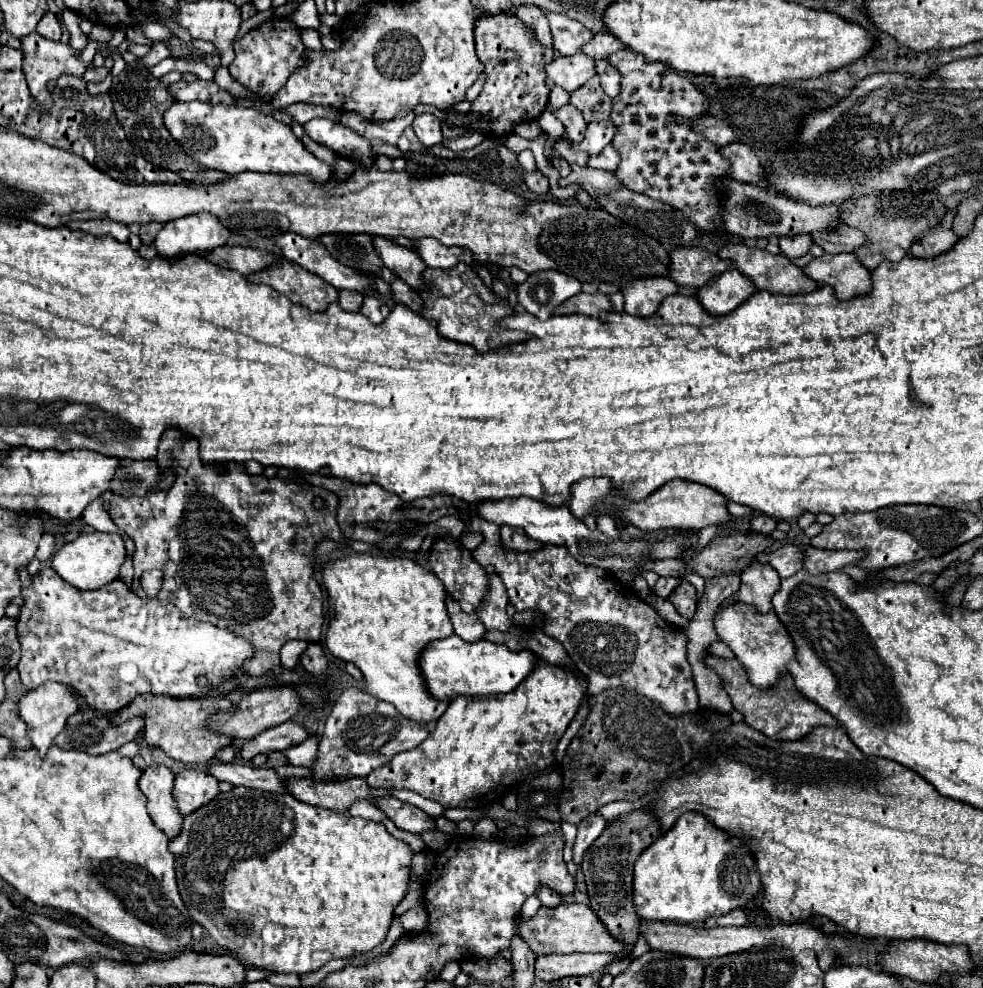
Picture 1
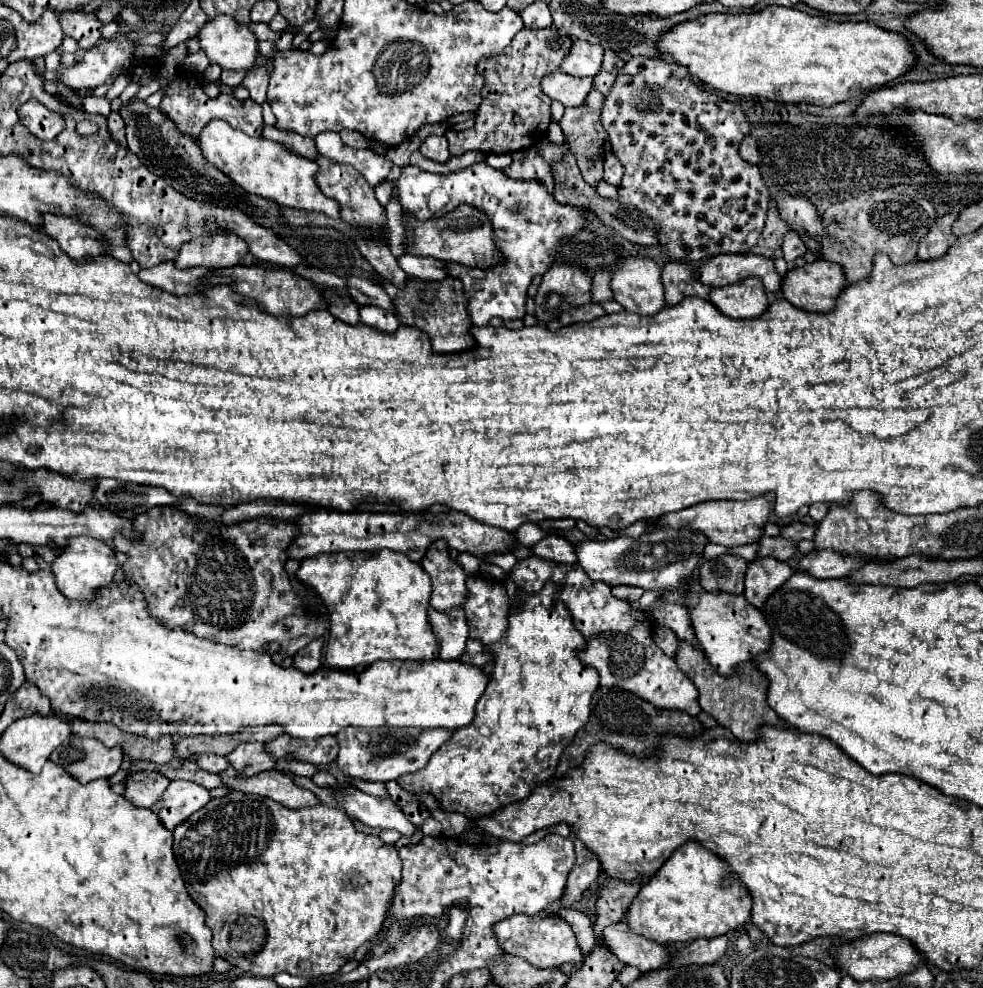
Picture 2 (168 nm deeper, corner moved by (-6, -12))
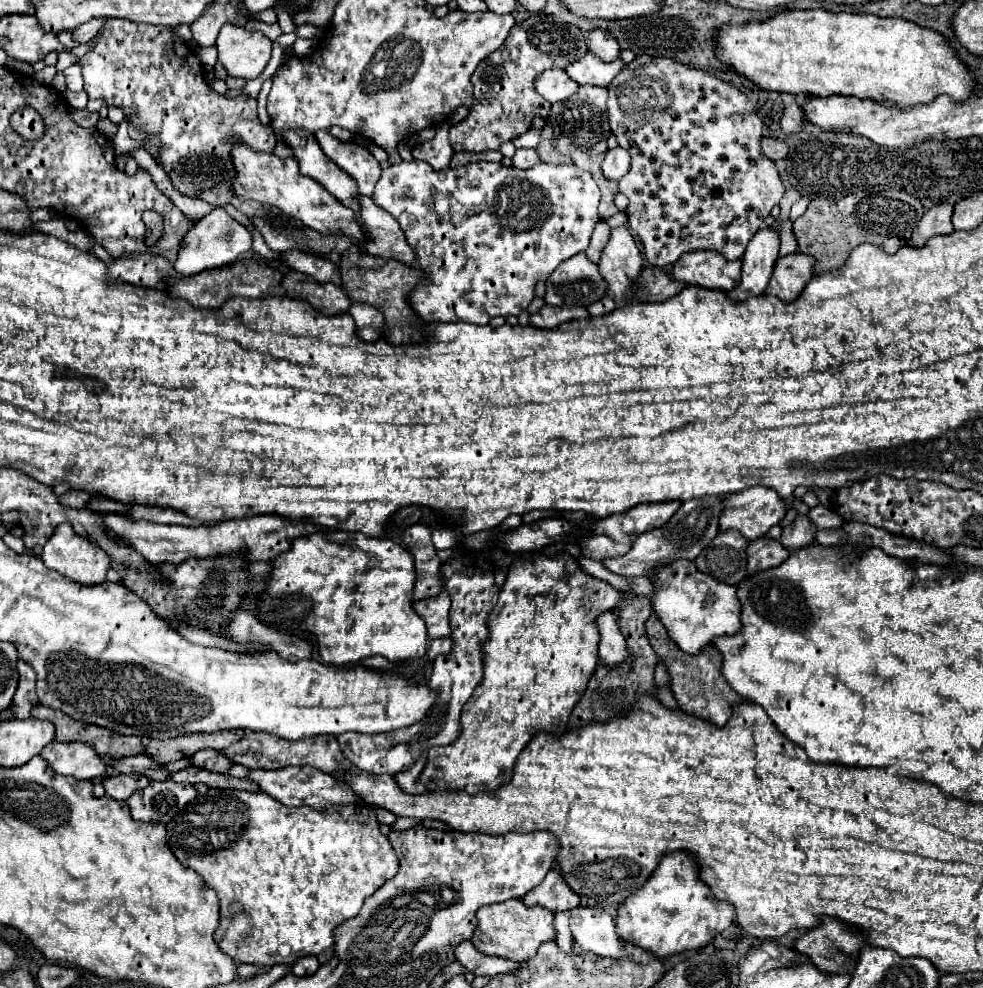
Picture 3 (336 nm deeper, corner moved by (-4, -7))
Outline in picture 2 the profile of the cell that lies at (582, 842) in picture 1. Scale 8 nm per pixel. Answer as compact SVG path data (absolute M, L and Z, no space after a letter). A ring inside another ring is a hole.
M575 844L575 852L577 852L577 862L575 868L569 874L567 880L567 888L561 900L563 908L571 908L581 900L581 894L599 878L601 874L601 862L593 856L593 852L589 852L589 848L585 848L585 844Z

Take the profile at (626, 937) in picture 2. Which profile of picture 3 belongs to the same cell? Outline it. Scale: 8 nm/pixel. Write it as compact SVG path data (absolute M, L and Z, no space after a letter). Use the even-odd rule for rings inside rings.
M575 907L569 911L569 929L575 945L585 951L593 951L605 957L623 957L625 949L615 933L615 921L611 915L599 911L599 907Z

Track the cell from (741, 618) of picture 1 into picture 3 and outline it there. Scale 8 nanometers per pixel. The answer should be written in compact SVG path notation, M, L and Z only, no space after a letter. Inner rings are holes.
M683 559L679 563L669 563L659 575L655 575L653 587L653 611L663 623L667 635L671 635L671 641L685 653L697 653L715 637L733 635L741 629L741 603L735 595L735 587L701 573L695 563Z

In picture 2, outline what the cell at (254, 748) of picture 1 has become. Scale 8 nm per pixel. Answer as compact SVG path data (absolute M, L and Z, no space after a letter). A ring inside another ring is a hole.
M247 742L247 744L239 744L229 756L227 760L231 762L231 766L235 770L245 772L247 776L255 776L259 772L271 770L275 768L277 760L273 760L273 756L269 756L269 752L265 752L265 744L263 742Z

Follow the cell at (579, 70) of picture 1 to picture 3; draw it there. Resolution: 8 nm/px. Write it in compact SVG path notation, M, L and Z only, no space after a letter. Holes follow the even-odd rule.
M549 69L535 79L535 89L545 101L557 103L573 95L579 89L579 85L563 69Z

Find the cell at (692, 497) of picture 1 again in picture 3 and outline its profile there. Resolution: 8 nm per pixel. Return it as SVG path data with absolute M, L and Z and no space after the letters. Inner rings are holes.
M763 485L739 491L739 495L729 495L725 501L723 515L719 519L721 529L737 529L749 541L767 535L773 525L779 525L785 517L785 501Z

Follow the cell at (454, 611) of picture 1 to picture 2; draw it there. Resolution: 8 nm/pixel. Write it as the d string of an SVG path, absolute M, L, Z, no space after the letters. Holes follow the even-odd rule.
M429 608L429 622L441 644L439 656L443 660L461 658L469 640L469 624L465 620L465 612L459 608L451 612L437 612Z

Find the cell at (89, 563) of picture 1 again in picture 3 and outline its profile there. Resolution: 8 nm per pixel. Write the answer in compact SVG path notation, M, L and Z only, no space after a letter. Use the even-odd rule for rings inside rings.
M61 523L53 535L47 539L47 543L43 545L43 553L41 553L41 559L45 563L47 569L55 569L57 573L61 573L63 577L79 583L79 585L99 585L105 581L105 575L111 567L111 559L107 557L105 551L101 551L99 547L91 545L85 537L77 535L73 531L71 525L67 523Z

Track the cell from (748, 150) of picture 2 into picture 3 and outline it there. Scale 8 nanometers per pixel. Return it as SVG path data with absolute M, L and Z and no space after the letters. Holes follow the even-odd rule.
M763 137L761 147L763 147L763 153L773 161L779 161L779 159L787 157L787 153L789 153L789 145L785 141L771 139L771 137Z

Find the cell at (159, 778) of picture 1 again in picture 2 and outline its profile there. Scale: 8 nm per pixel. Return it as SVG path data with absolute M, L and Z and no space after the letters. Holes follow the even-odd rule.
M135 772L127 778L127 790L125 798L129 798L139 808L151 808L157 800L161 800L165 788L171 784L169 778L165 778L159 772Z

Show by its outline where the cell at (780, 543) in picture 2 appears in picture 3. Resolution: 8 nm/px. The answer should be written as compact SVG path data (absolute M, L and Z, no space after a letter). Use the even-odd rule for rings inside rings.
M797 515L797 519L783 529L781 543L787 549L801 549L815 541L815 533L817 527L811 523L811 519L807 515Z

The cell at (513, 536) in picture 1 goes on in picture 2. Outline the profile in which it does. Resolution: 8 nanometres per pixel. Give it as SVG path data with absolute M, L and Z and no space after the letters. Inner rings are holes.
M551 534L551 536L545 536L541 542L537 542L535 546L531 546L531 552L533 556L539 556L543 560L553 560L553 562L577 562L575 558L575 550L571 546L571 542L567 542L565 538L557 536L557 534Z

